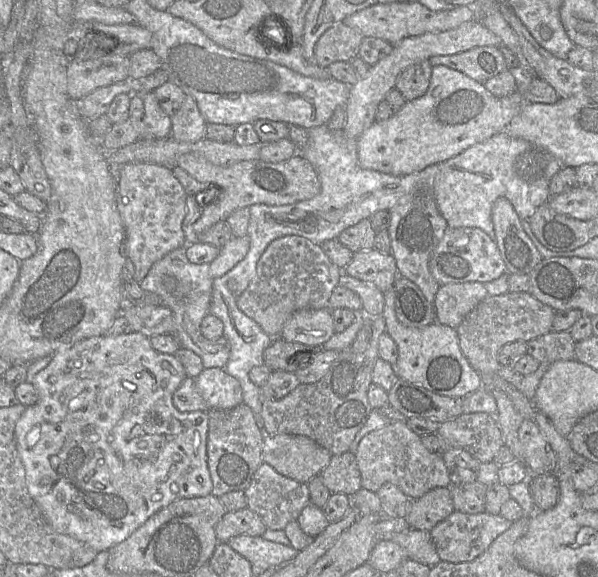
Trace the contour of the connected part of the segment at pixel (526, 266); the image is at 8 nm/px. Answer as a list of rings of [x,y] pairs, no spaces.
[[[505,197],[493,204],[492,221],[495,241],[509,274],[530,274],[543,258],[525,233],[521,219]]]

